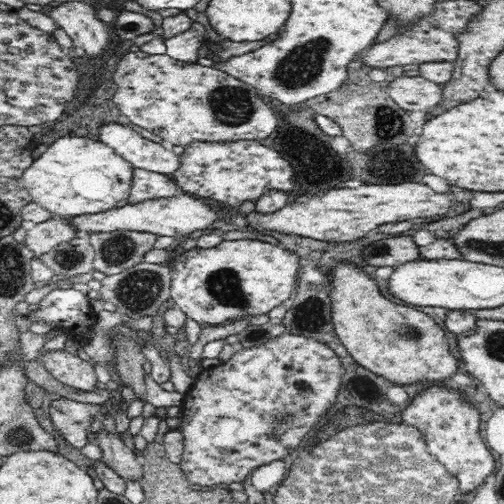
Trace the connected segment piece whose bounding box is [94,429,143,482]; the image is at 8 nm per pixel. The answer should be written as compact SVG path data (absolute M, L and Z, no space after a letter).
M103 429L95 434L94 443L103 452L100 460L110 466L126 482L127 480L141 480L143 476L141 463L136 460L134 451L126 447L118 435Z

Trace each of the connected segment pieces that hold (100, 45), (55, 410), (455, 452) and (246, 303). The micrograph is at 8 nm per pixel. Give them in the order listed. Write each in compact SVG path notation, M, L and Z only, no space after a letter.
M66 2L57 4L49 13L58 27L70 36L76 48L83 48L85 56L103 54L108 44L108 28L96 17L96 10L88 2Z
M61 397L51 402L48 411L53 424L57 430L60 430L63 438L72 446L81 449L88 444L90 424L96 416L101 416L102 408L105 406L85 404Z
M441 383L428 385L402 410L402 418L408 426L416 427L424 435L428 454L438 459L447 472L458 479L459 492L468 493L480 486L494 472L494 454L480 437L480 415L484 407L476 409L460 393L460 390Z
M223 240L213 248L195 247L183 254L170 257L172 264L170 303L180 308L187 317L209 325L219 325L243 319L246 316L266 314L279 304L289 301L296 286L299 272L299 257L278 245L262 240Z

